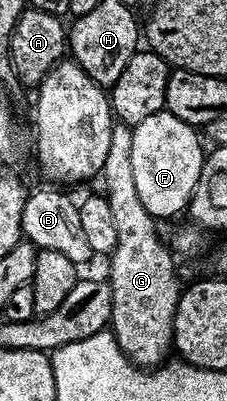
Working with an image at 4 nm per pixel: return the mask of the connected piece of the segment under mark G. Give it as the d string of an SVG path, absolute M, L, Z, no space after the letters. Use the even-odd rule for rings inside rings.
M116 121L112 125L109 152L101 171L102 189L109 200L113 224L117 228L117 244L109 255L109 281L113 296L109 329L130 362L144 368L158 368L168 361L173 350L175 313L181 285L179 274L175 271L176 259L155 227L158 226L157 219L149 213L145 204L141 204L141 196L137 196L137 183L133 181L131 131L132 127L124 122Z

